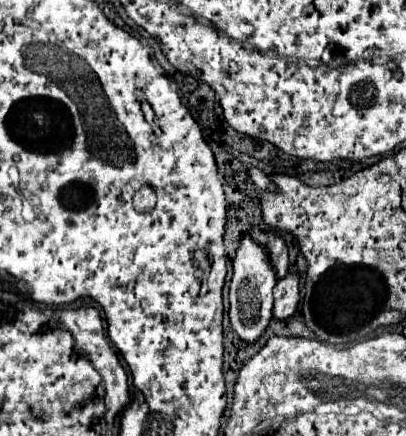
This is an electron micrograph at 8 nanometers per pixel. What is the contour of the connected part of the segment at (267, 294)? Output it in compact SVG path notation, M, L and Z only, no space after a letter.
M246 236L234 258L234 276L230 282L230 324L238 338L246 344L254 344L268 328L272 320L272 288L276 286L276 274L270 266L268 254Z

